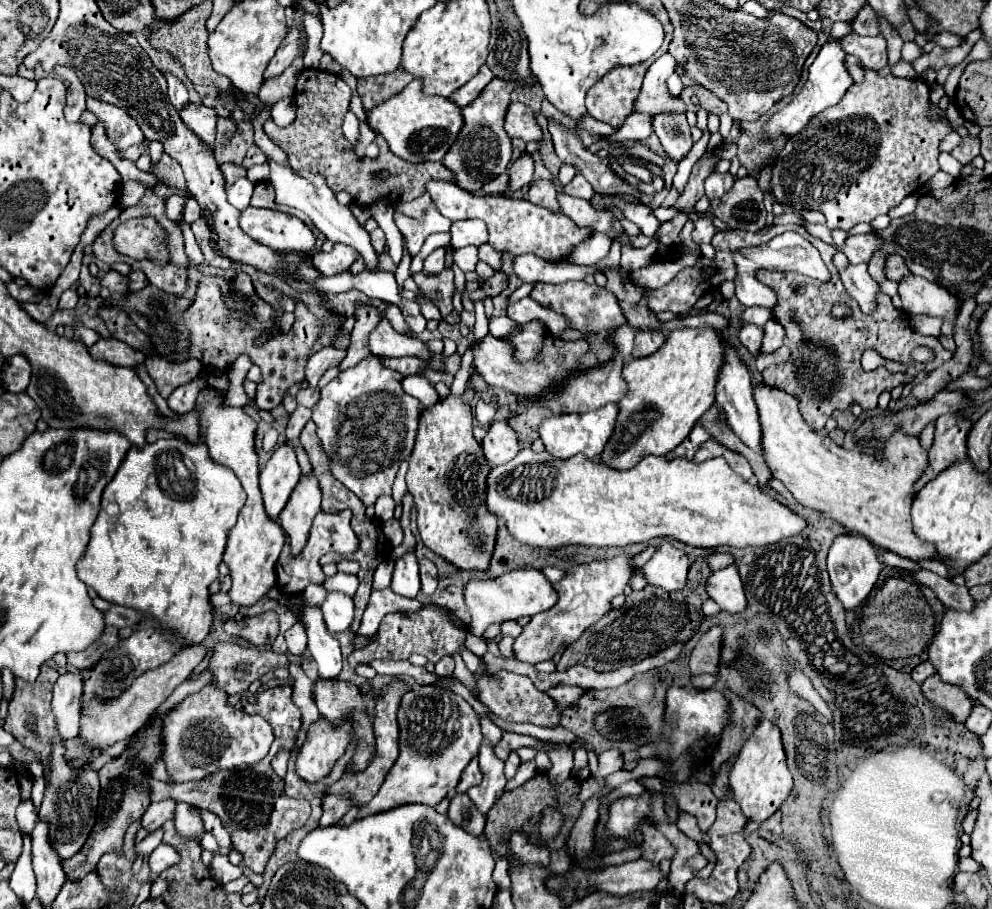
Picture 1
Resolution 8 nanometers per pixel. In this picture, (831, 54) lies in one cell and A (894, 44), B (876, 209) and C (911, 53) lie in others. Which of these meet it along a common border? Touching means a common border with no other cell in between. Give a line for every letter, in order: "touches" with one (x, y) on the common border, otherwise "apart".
A: apart
B: touches (822, 110)
C: apart

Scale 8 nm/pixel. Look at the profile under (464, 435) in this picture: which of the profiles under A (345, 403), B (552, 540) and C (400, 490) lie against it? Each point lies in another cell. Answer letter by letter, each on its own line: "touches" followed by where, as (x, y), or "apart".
A: touches (416, 433)
B: touches (485, 495)
C: touches (405, 475)

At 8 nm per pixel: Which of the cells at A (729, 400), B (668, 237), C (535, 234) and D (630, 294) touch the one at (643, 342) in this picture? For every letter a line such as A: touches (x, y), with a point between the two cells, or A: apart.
A: apart
B: apart
C: apart
D: touches (650, 329)

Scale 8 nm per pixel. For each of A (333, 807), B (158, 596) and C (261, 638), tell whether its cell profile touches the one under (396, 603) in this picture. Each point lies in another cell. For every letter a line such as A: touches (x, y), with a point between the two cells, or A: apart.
A: apart
B: apart
C: apart

